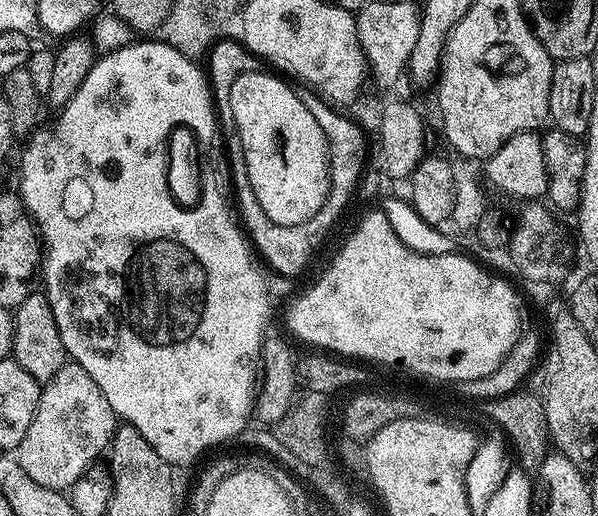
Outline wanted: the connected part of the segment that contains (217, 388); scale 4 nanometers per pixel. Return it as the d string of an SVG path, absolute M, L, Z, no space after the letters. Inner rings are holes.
M143 38L140 44L132 42L115 52L100 55L85 82L81 82L77 94L73 94L71 101L58 109L56 116L59 117L48 128L36 127L26 141L27 149L19 164L19 192L23 195L24 206L28 208L24 209L35 221L43 241L42 287L49 298L53 318L57 318L57 330L61 330L61 342L65 342L68 357L79 364L81 370L93 378L93 382L97 382L116 417L123 424L132 424L165 462L187 462L191 466L191 456L197 456L199 448L211 444L211 440L231 436L231 432L243 424L243 416L247 416L251 391L261 376L263 338L268 331L271 304L267 301L263 276L251 261L253 252L248 237L237 223L232 205L231 208L227 205L225 192L207 190L207 200L203 200L203 208L199 208L199 212L179 212L179 208L167 200L167 188L163 188L163 136L175 120L191 120L182 116L181 106L212 104L213 97L208 77L200 65L198 68L189 57L182 56L180 49L170 42L162 44L159 40L147 39L151 38ZM123 92L127 92L127 109L123 109Z

